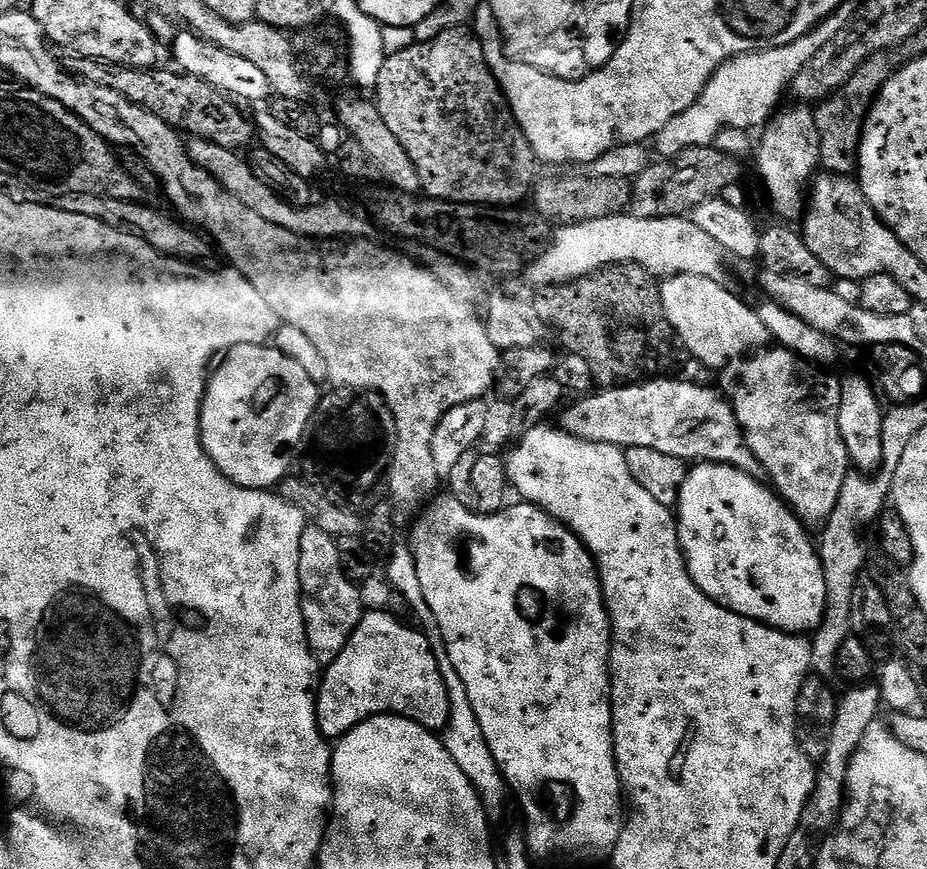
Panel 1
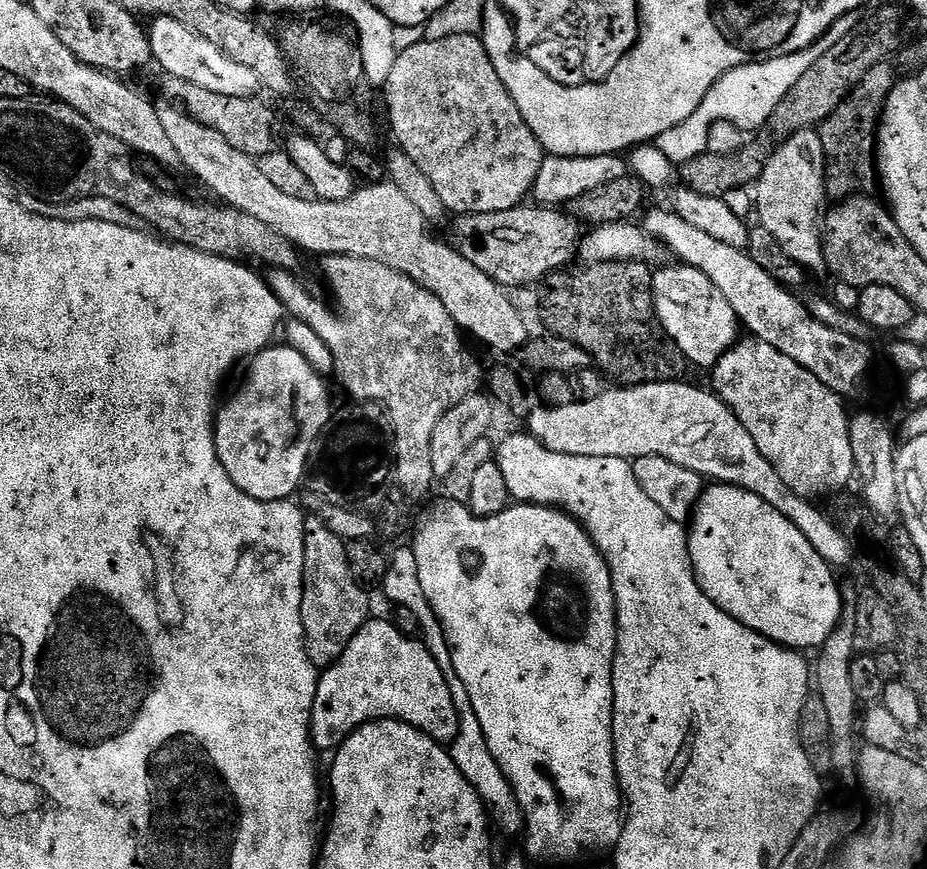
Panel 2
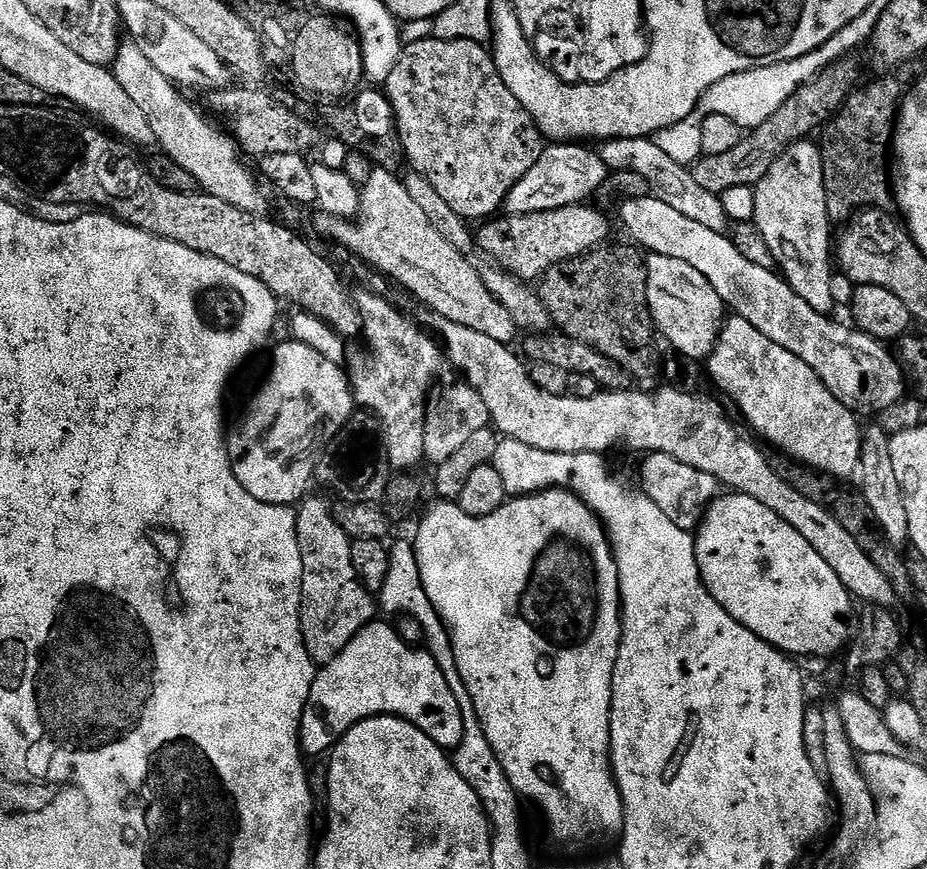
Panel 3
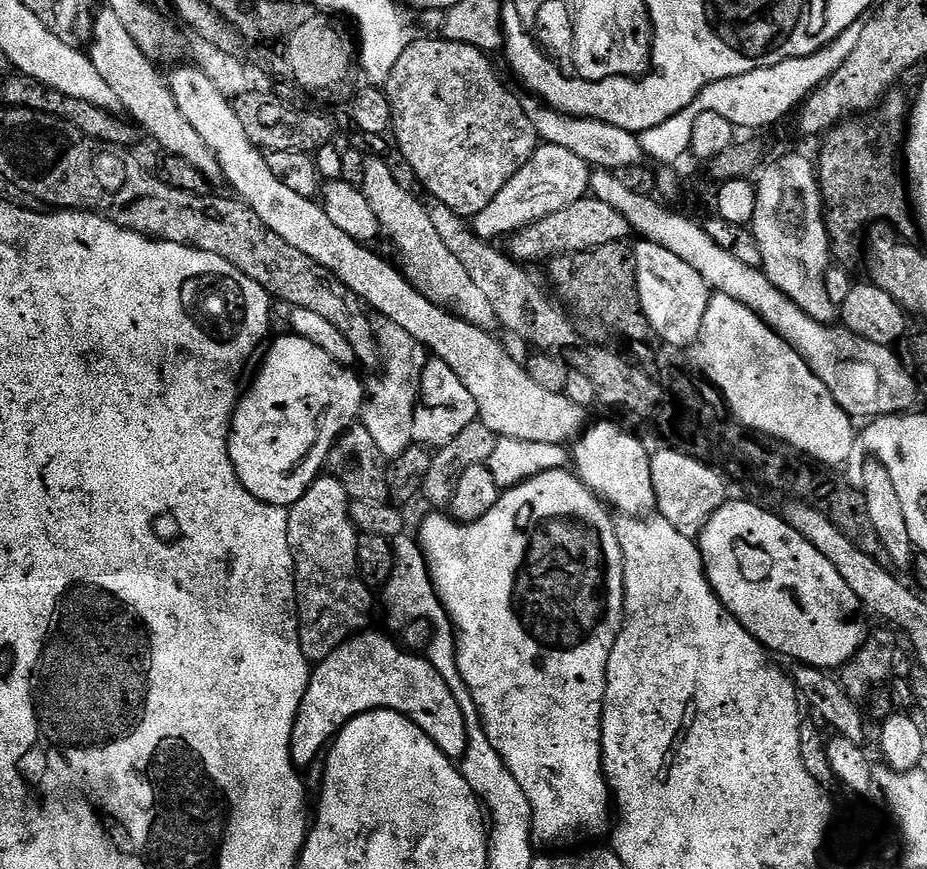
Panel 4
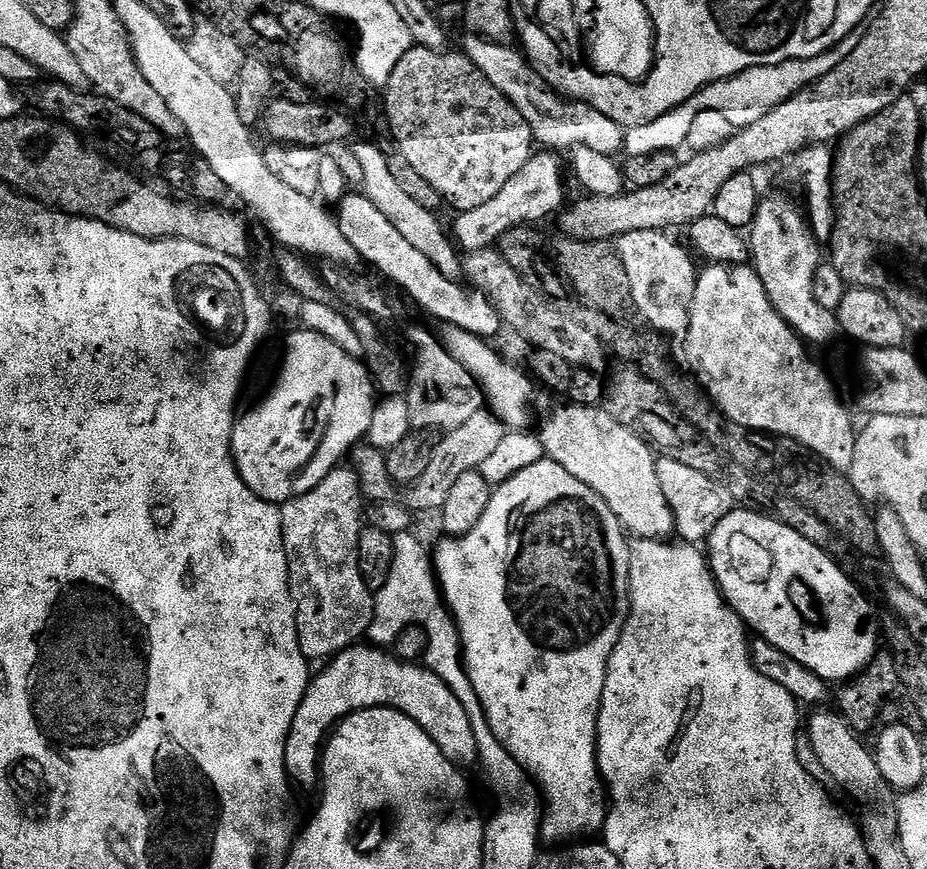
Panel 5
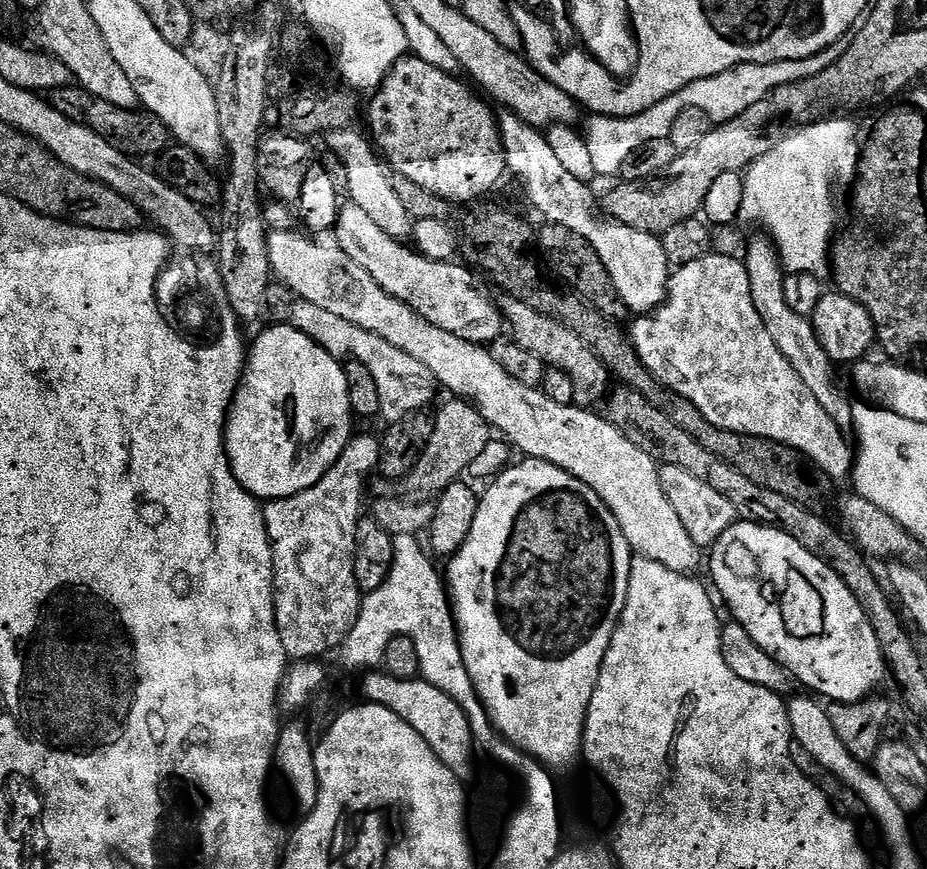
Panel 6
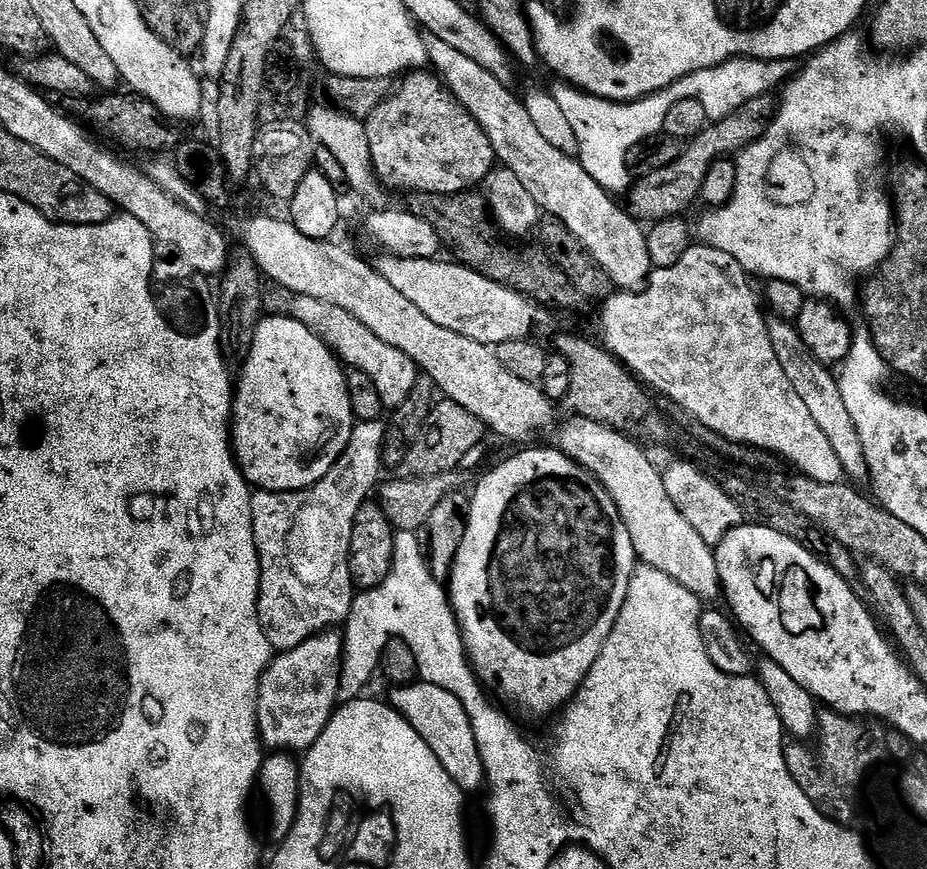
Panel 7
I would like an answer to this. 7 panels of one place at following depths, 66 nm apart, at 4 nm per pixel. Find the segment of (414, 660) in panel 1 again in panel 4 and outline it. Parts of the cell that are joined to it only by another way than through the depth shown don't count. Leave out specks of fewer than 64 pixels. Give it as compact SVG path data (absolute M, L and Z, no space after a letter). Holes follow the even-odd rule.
M365 630L353 636L345 644L338 646L338 650L334 650L334 654L330 654L313 667L312 677L308 683L306 694L302 698L302 706L298 710L298 718L294 722L292 731L292 763L300 770L310 767L316 759L318 759L317 761L321 759L322 753L335 740L336 735L355 716L361 716L367 712L377 712L380 708L410 718L435 742L438 750L442 750L442 754L446 754L453 762L460 762L466 754L467 726L462 710L458 706L454 694L450 694L450 686L446 686L442 674L438 674L432 661L423 655L407 651L397 641L396 645L390 637L372 631Z

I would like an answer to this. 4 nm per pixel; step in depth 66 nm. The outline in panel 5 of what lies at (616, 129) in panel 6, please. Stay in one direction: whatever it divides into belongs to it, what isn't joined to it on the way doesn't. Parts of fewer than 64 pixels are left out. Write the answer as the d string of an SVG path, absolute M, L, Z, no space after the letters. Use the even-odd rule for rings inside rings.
M854 31L846 38L839 40L833 48L814 58L787 60L778 66L751 68L742 74L730 77L728 80L720 80L717 84L707 84L701 92L691 96L682 106L662 114L662 118L650 122L646 126L631 129L624 137L624 148L627 155L641 156L651 152L676 152L680 150L680 147L683 149L688 142L690 125L693 124L694 118L698 118L698 114L702 110L718 110L718 114L726 114L726 118L730 118L733 129L736 130L758 122L758 118L766 118L766 114L770 114L770 110L774 110L774 106L782 106L782 102L786 102L806 86L810 86L826 74L830 74L830 70L834 70L834 66L838 66L838 62L842 62L842 58L849 56L854 50L854 46L858 46L860 38L861 33Z

